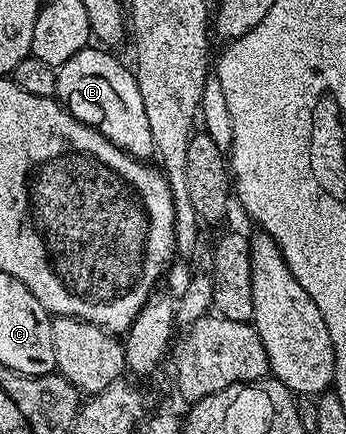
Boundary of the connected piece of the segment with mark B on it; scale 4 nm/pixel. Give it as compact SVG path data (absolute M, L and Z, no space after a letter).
M88 47L58 66L57 100L77 120L105 135L132 158L150 158L155 152L155 144L137 79L134 72L128 66L126 69L111 53L114 52L103 47Z

